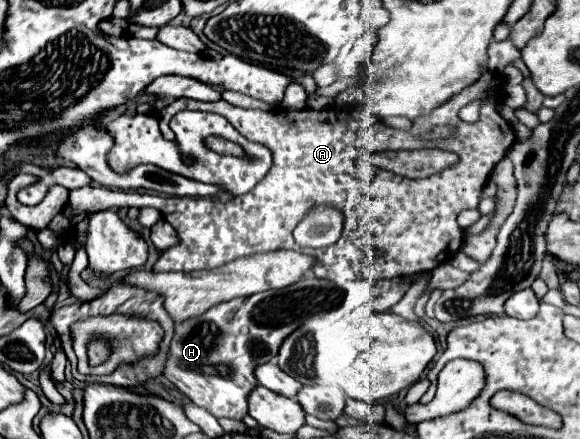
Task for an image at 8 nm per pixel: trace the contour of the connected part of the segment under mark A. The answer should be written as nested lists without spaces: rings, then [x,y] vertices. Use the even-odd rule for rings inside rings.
[[[486,73],[480,83],[474,83],[470,89],[464,89],[460,95],[456,95],[454,99],[450,99],[448,103],[444,103],[442,107],[438,107],[436,111],[432,111],[432,115],[428,117],[420,117],[414,121],[412,129],[408,133],[400,133],[394,131],[386,125],[382,125],[380,119],[372,119],[370,115],[364,115],[362,111],[340,111],[340,109],[326,109],[326,111],[310,111],[310,109],[302,109],[302,111],[258,111],[258,109],[242,109],[242,107],[234,107],[230,103],[226,103],[224,99],[216,101],[216,103],[202,103],[202,101],[192,101],[192,99],[176,99],[172,105],[168,105],[166,109],[162,109],[158,113],[160,119],[160,131],[168,141],[174,141],[174,133],[169,127],[170,120],[173,115],[181,109],[192,109],[220,113],[226,119],[230,119],[230,123],[234,125],[234,129],[240,131],[240,135],[244,135],[246,139],[252,139],[256,143],[262,143],[264,147],[268,147],[272,151],[272,167],[266,173],[266,177],[262,181],[258,181],[258,185],[232,199],[232,201],[212,201],[205,198],[191,197],[165,197],[152,193],[136,193],[136,191],[110,191],[106,187],[80,187],[70,191],[70,199],[68,205],[64,207],[64,215],[70,213],[94,213],[94,211],[104,211],[110,207],[154,207],[158,209],[164,219],[176,229],[180,243],[174,245],[172,249],[164,251],[160,255],[160,259],[156,261],[156,265],[152,269],[156,271],[196,271],[196,269],[214,269],[220,267],[232,259],[238,257],[248,257],[248,255],[256,255],[256,253],[264,253],[264,251],[272,251],[272,249],[296,249],[300,253],[312,255],[316,257],[320,263],[324,263],[326,269],[330,269],[336,275],[350,275],[350,277],[358,277],[360,279],[360,271],[362,267],[368,269],[368,281],[378,281],[378,279],[394,279],[394,277],[406,277],[406,275],[416,275],[416,273],[424,273],[424,271],[432,271],[434,267],[438,267],[438,263],[444,263],[446,259],[450,259],[462,245],[462,229],[456,223],[456,217],[462,209],[476,209],[480,203],[480,191],[492,171],[492,167],[504,157],[504,153],[508,151],[508,147],[514,143],[514,131],[512,127],[506,123],[506,119],[500,117],[500,113],[496,111],[496,101],[500,101],[502,97],[502,87],[500,87],[500,77],[494,73]],[[484,91],[492,91],[494,99],[490,99],[486,105],[482,105],[480,109],[480,121],[474,125],[468,125],[464,121],[458,119],[458,111],[470,103],[476,97],[482,97]],[[430,129],[434,129],[430,135],[426,135],[428,139],[418,139],[418,133],[428,133]],[[390,149],[446,149],[446,151],[456,151],[460,155],[460,163],[456,167],[450,167],[442,173],[436,173],[428,179],[406,179],[376,167],[368,167],[368,169],[358,169],[356,167],[356,157],[366,155],[366,153],[374,153],[374,151],[390,151]],[[318,203],[326,203],[326,205],[334,205],[344,213],[344,231],[342,237],[324,249],[308,249],[308,247],[300,247],[296,245],[292,231],[294,227],[302,221],[302,215],[306,215],[306,211]],[[368,207],[382,207],[382,209],[374,209],[374,215],[368,219]],[[368,249],[374,249],[378,255],[374,261],[368,261]]]

